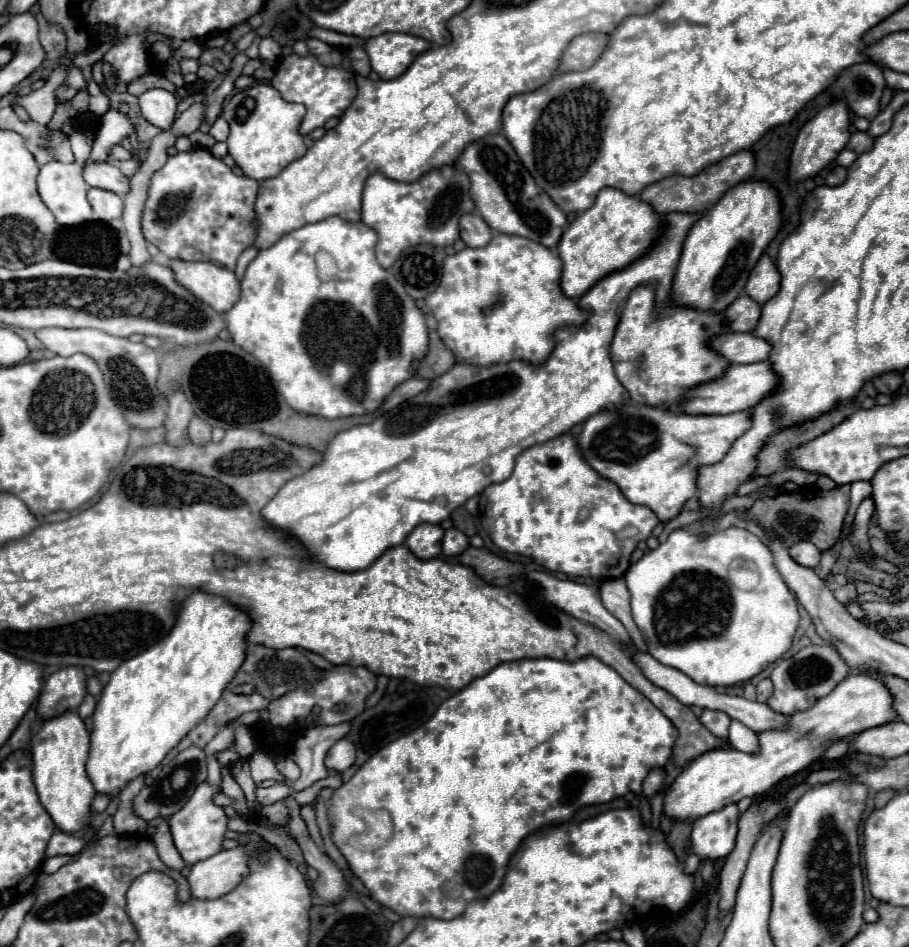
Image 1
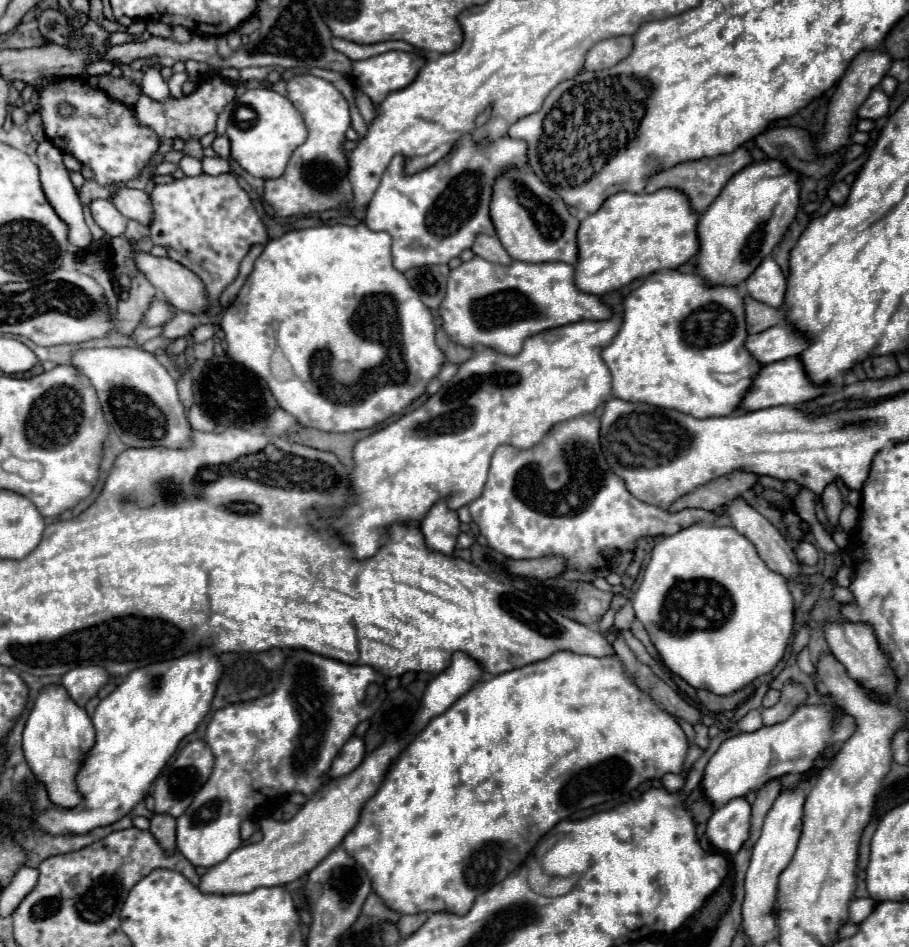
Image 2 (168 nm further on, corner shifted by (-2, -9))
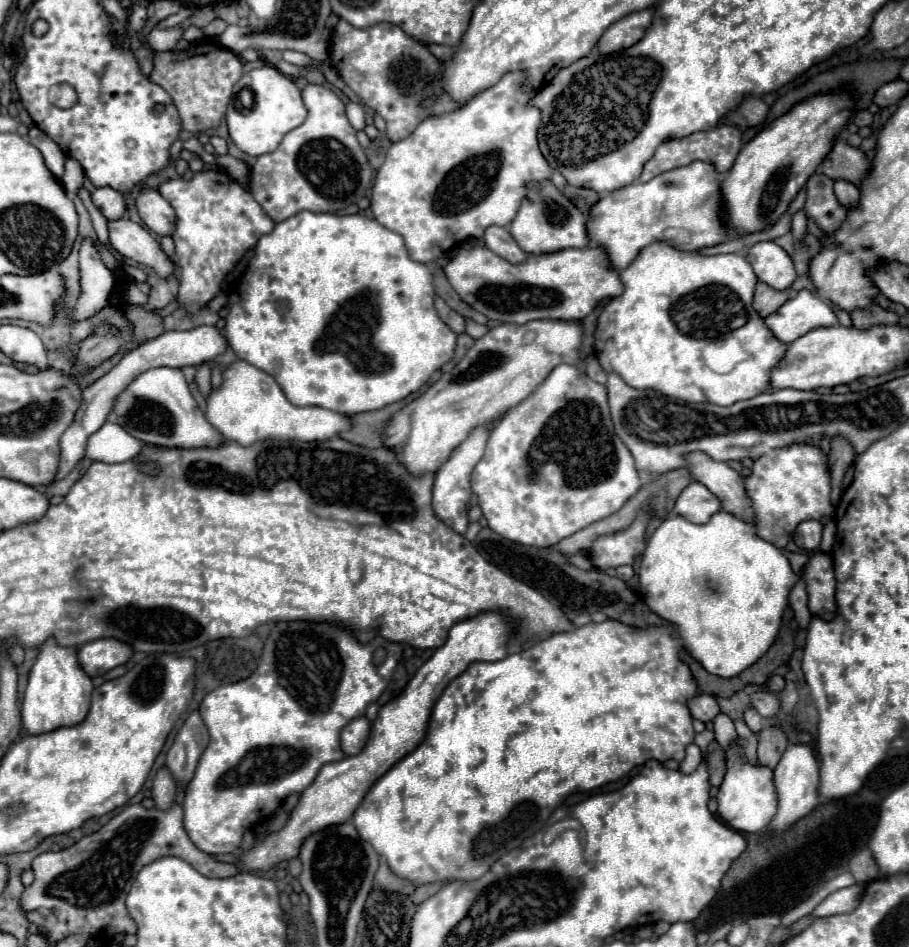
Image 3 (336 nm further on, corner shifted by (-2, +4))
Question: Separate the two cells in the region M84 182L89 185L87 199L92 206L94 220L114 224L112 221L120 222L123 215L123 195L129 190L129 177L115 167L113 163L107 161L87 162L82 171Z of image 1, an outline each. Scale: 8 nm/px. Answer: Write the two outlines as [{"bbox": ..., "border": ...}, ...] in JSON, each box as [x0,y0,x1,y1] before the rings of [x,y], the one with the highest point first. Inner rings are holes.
[{"bbox":[82,161,129,195],"border":[[[107,161],[87,162],[83,166],[82,171],[84,182],[89,185],[89,188],[100,188],[112,191],[117,195],[125,195],[129,190],[129,177],[125,177],[123,173],[115,167],[113,163]]]},{"bbox":[87,188,123,224],"border":[[[89,188],[87,199],[92,206],[94,220],[114,224],[123,215],[123,196],[100,188]]]}]

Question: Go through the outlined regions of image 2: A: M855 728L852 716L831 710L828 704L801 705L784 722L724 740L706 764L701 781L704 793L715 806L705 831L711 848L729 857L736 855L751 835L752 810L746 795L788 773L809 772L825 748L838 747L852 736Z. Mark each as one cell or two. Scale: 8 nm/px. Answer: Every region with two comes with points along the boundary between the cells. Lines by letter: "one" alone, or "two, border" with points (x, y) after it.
A: two, border (745, 796), (732, 797), (725, 803), (715, 807)

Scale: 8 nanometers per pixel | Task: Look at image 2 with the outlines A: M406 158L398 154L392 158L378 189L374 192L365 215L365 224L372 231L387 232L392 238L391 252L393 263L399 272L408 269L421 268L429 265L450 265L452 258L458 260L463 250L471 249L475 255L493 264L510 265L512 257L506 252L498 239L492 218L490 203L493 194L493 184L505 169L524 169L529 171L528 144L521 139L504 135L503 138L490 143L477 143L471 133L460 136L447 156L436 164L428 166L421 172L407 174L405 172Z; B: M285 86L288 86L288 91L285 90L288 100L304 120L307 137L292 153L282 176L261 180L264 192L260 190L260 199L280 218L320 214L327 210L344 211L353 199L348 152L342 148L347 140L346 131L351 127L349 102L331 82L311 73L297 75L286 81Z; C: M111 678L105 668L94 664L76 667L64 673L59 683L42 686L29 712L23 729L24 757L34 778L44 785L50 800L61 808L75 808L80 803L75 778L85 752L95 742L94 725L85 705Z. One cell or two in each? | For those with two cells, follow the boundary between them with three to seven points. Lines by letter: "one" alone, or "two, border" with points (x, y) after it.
A: two, border (496, 235), (479, 234), (471, 248)
B: one
C: two, border (60, 681), (68, 694), (84, 707)

